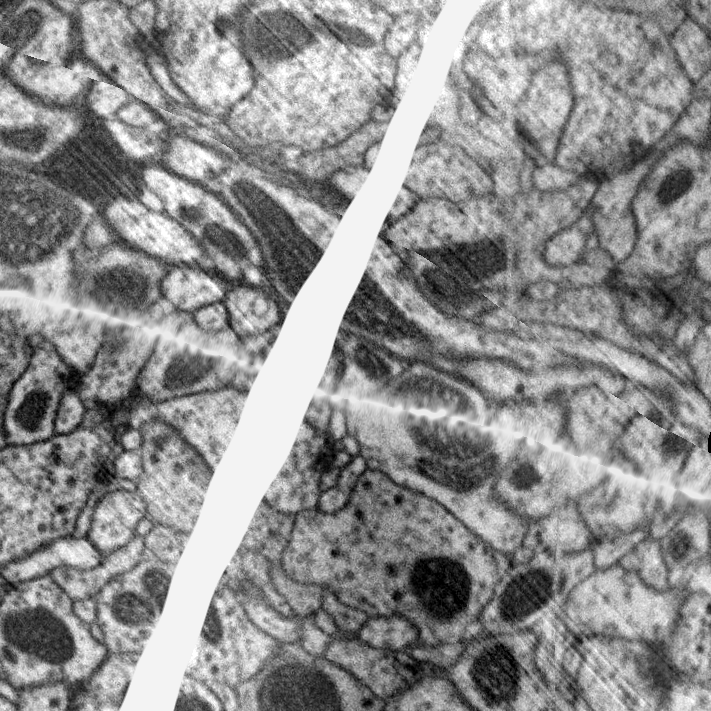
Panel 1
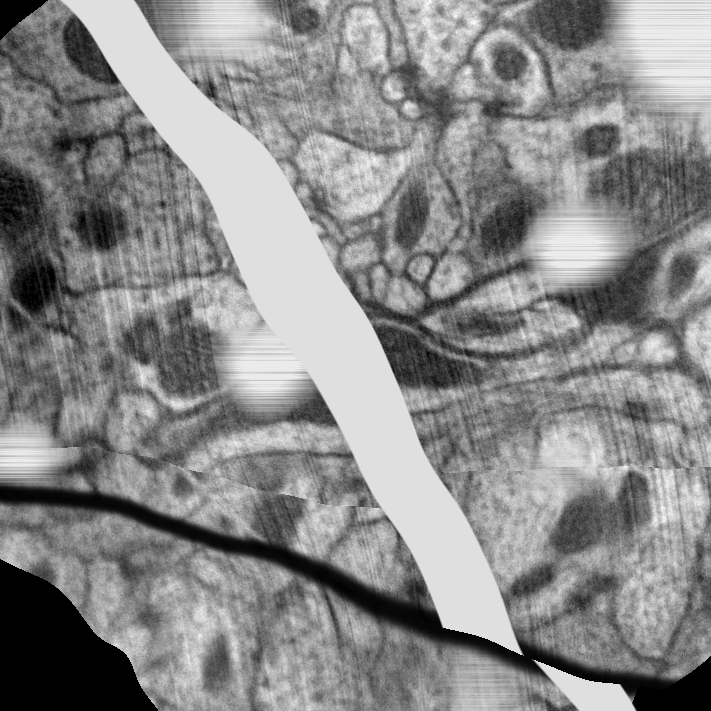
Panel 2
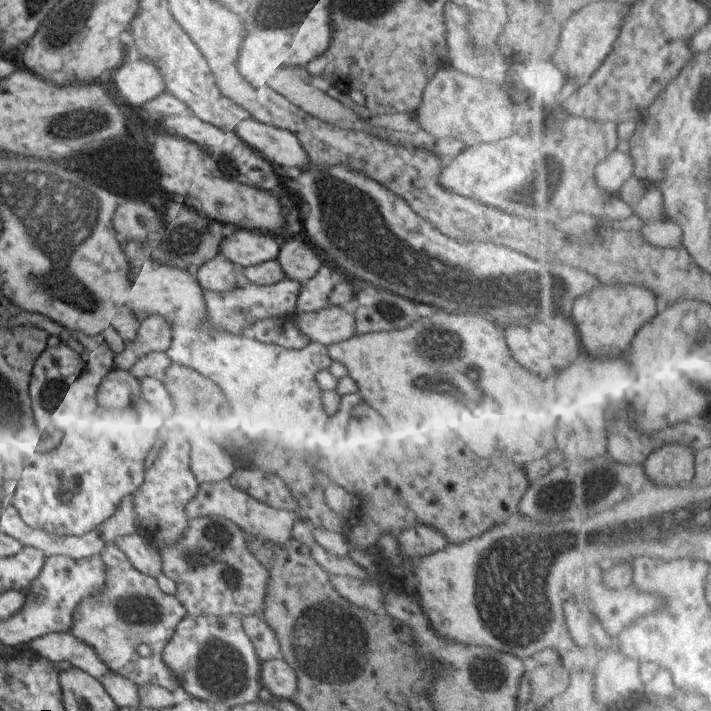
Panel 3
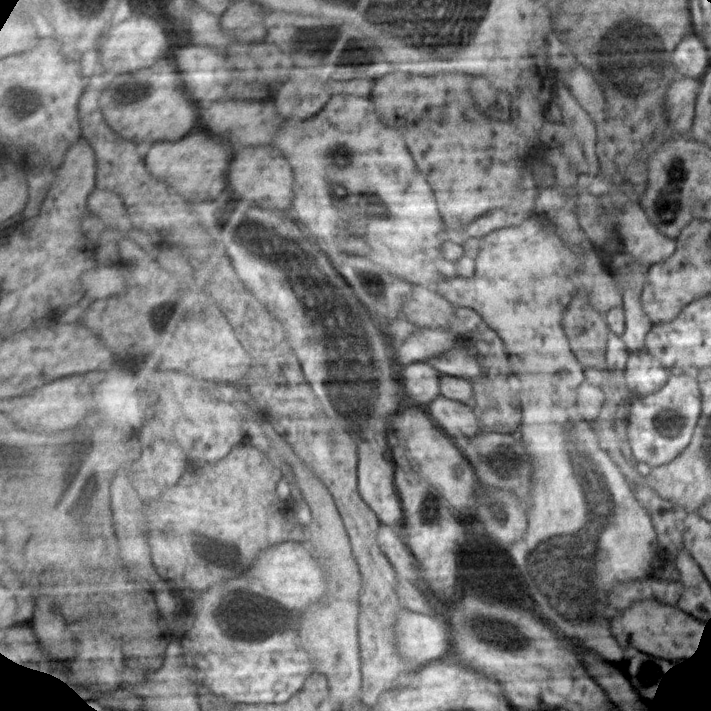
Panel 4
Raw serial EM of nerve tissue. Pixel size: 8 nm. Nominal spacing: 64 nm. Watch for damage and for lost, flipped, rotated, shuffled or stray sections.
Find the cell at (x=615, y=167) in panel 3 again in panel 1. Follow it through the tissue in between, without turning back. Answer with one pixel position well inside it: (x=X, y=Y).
(x=566, y=249)

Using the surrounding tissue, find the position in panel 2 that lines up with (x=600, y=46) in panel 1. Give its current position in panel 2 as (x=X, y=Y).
(x=361, y=698)

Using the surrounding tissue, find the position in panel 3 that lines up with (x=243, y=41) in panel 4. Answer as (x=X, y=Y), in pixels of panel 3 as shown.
(x=661, y=443)

